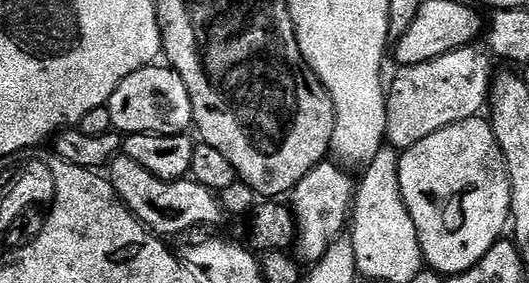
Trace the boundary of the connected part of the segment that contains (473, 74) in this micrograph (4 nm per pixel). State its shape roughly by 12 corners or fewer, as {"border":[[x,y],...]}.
{"border":[[474,47],[404,67],[386,93],[388,145],[480,115],[490,59]]}

